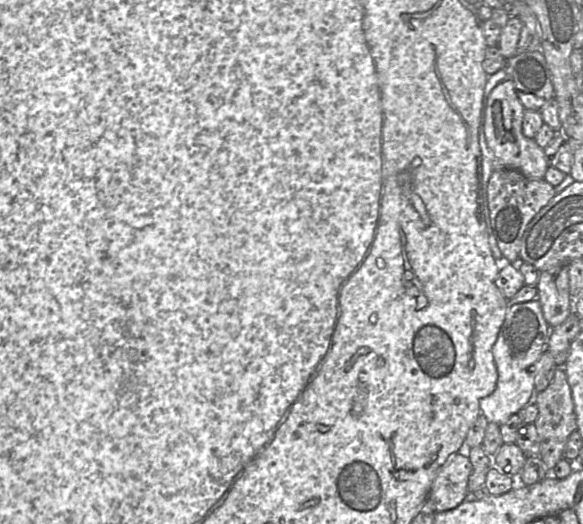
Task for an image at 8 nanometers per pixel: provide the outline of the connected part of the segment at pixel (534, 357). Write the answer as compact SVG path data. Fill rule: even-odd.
M538 298L509 305L504 322L493 346L498 379L492 394L479 401L480 411L488 422L502 425L511 415L535 401L534 369L541 354L547 350L549 324L545 320Z

